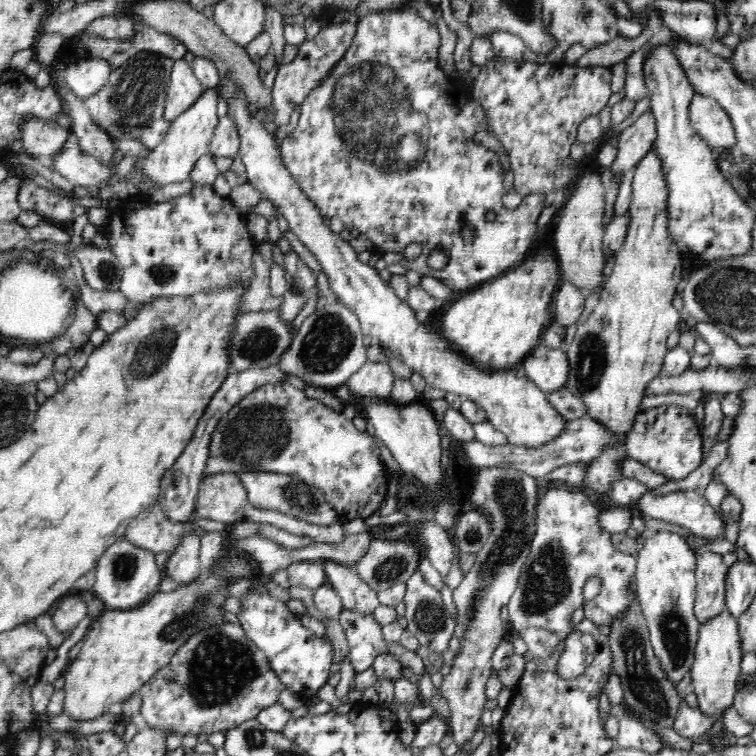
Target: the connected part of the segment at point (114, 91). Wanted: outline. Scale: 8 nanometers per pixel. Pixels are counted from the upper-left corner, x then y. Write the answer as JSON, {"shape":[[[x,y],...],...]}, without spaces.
{"shape":[[[140,51],[130,56],[120,68],[111,70],[108,84],[100,92],[85,100],[86,111],[112,138],[139,138],[145,128],[163,118],[174,61],[152,51]]]}

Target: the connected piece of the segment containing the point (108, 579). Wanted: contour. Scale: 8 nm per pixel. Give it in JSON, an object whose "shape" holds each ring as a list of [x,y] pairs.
{"shape":[[[122,535],[97,560],[96,580],[92,592],[104,601],[107,610],[128,610],[141,605],[154,593],[159,591],[164,570],[156,564],[156,553],[128,543],[126,535]]]}

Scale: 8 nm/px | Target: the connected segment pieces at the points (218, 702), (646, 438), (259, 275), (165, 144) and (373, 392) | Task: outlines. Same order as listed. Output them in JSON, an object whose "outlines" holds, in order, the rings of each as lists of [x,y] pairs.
{"outlines":[[[[226,621],[190,636],[174,653],[170,664],[141,686],[139,712],[149,727],[168,734],[209,735],[257,719],[261,710],[278,702],[283,689],[266,653],[246,636],[240,625]]],[[[657,406],[638,412],[625,440],[630,459],[638,460],[669,480],[685,479],[705,460],[701,429],[696,423],[694,411],[686,407]]],[[[258,251],[253,254],[253,269],[253,281],[249,284],[245,294],[242,294],[240,312],[278,309],[278,306],[284,302],[284,297],[272,295],[268,285],[270,282],[269,268]]],[[[217,87],[204,89],[199,100],[196,100],[186,112],[182,112],[181,116],[178,116],[178,118],[171,122],[170,128],[168,128],[168,132],[162,139],[162,142],[160,142],[156,148],[153,148],[151,152],[148,152],[146,158],[136,158],[133,167],[140,169],[144,175],[154,180],[156,182],[155,185],[159,185],[159,187],[164,184],[172,184],[172,182],[184,182],[184,180],[189,180],[190,171],[194,163],[202,155],[210,153],[211,138],[213,137],[217,122],[219,121],[217,108],[220,97]]],[[[366,360],[345,384],[350,394],[362,398],[389,398],[394,378],[394,372],[387,362]]]]}

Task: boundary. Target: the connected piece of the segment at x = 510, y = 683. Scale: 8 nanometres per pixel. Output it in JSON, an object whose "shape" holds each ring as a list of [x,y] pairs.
{"shape":[[[507,638],[496,646],[492,666],[498,673],[503,688],[513,690],[525,669],[524,655],[517,654],[512,642]]]}

